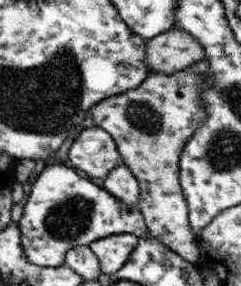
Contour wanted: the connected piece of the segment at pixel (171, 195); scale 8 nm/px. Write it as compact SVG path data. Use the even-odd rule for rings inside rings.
M187 68L173 74L150 73L135 90L109 96L93 106L92 118L116 141L121 162L133 172L140 188L137 203L153 238L169 246L175 254L199 263L200 243L189 225L188 207L180 185L180 154L189 137L205 123L201 83L211 83L207 72Z

